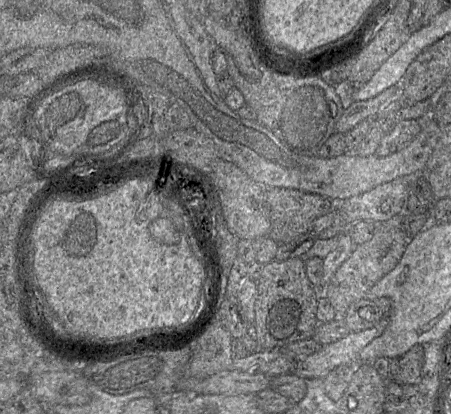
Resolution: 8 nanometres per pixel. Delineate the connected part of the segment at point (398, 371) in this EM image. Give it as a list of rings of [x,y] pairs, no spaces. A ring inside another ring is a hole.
[[[415,345],[406,353],[390,359],[388,380],[418,385],[421,381],[424,348],[424,345]]]

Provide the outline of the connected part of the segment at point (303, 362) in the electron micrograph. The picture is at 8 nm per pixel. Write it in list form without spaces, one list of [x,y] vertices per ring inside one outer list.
[[[388,316],[369,329],[349,332],[332,343],[324,344],[313,354],[296,359],[293,372],[304,379],[324,379],[342,364],[362,364],[358,363],[359,352],[380,336],[387,325]]]

